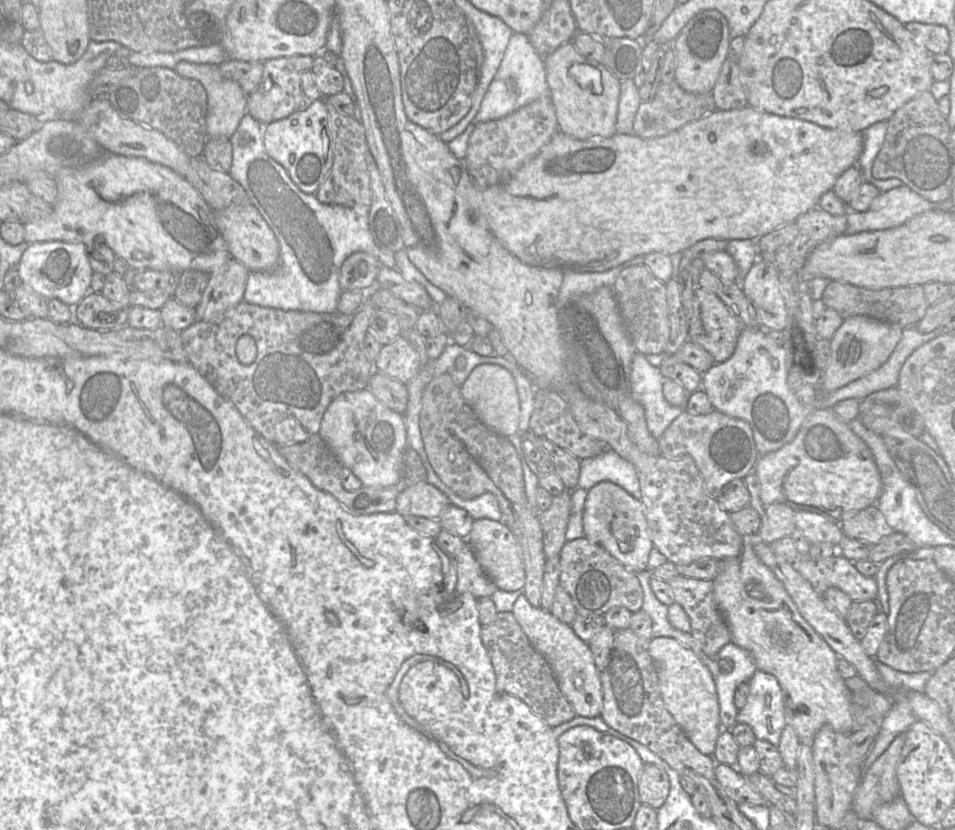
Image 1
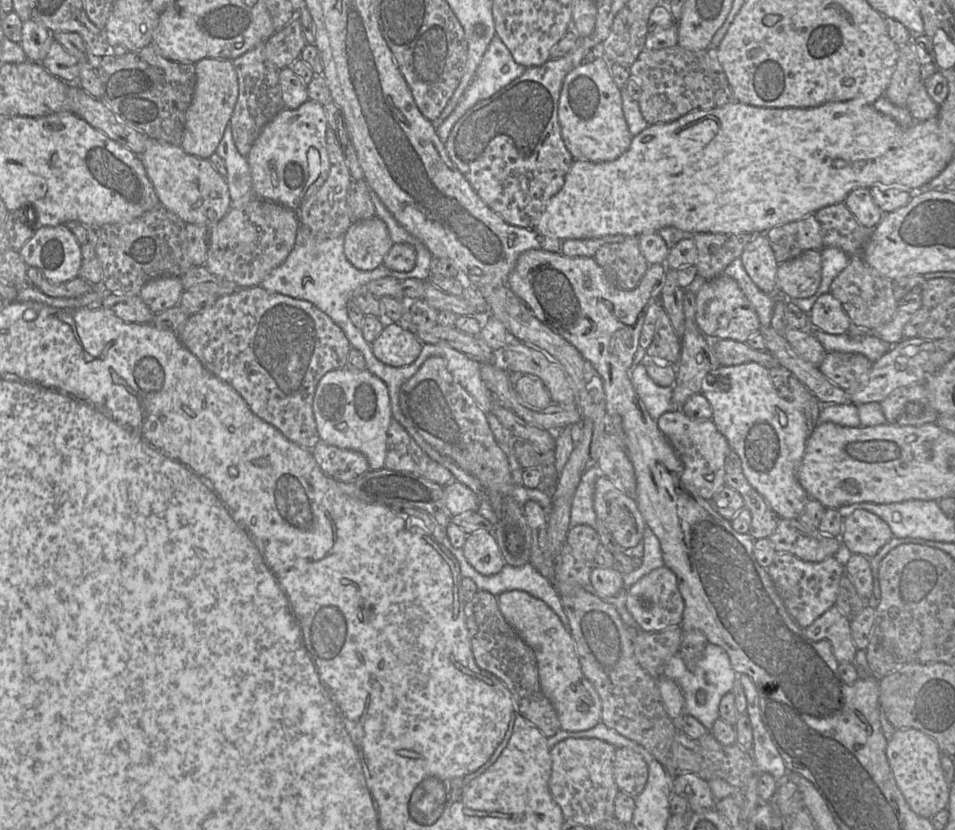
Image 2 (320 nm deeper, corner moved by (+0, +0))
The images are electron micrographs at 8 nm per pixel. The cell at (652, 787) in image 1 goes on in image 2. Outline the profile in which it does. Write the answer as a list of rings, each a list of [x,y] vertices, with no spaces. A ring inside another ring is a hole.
[[[617,748],[614,777],[619,791],[635,799],[647,783],[648,765],[635,751],[628,748]]]

